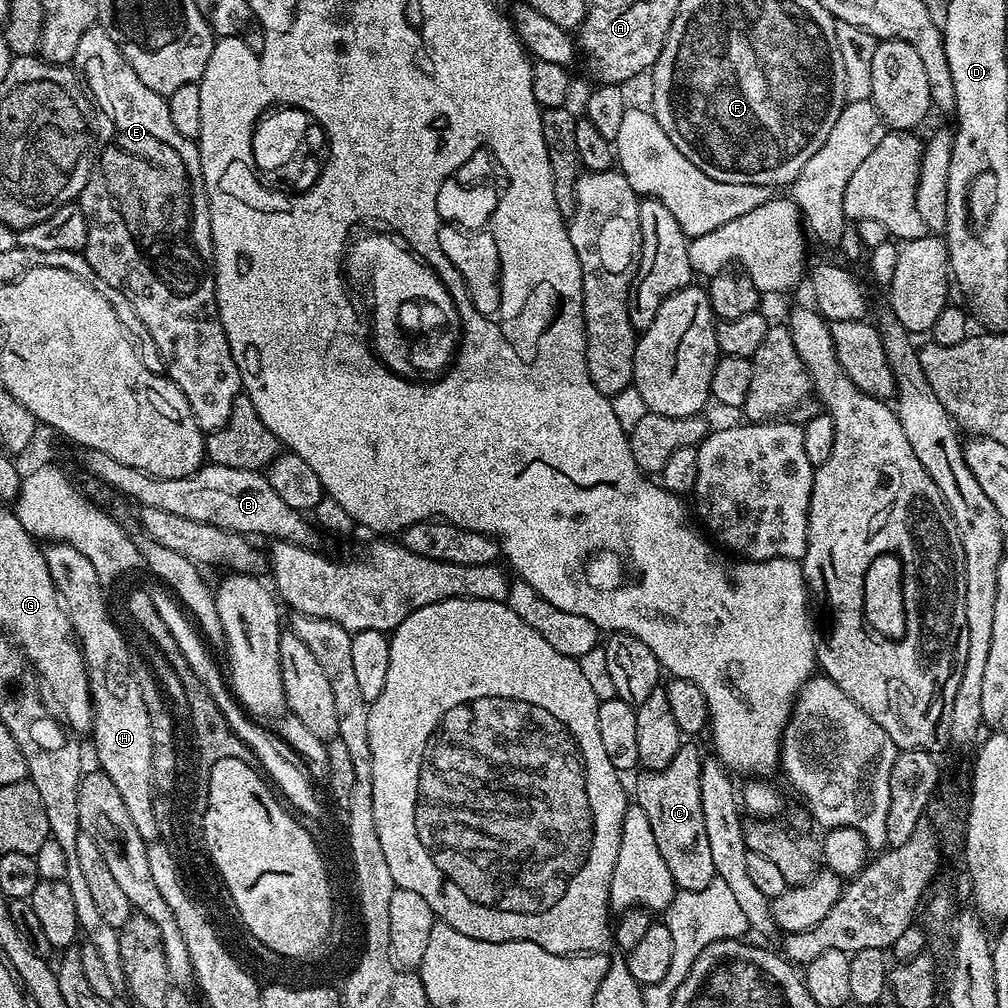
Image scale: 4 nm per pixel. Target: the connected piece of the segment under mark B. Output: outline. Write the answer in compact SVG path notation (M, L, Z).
M85 448L82 455L85 466L98 479L122 495L137 500L137 505L154 510L166 510L166 514L178 514L178 518L190 518L190 522L213 524L231 532L257 532L260 536L272 536L273 541L285 540L310 549L317 547L317 529L310 523L309 517L286 506L286 502L282 502L282 498L274 494L274 486L270 486L263 471L234 470L230 466L205 462L200 465L198 471L186 478L158 478L134 466L126 466L110 458L110 454L102 454L102 450Z

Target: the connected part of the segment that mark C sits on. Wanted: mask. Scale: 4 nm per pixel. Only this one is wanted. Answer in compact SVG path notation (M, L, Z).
M696 742L681 743L678 754L670 758L670 766L645 771L644 777L636 784L636 796L634 792L635 803L646 814L646 819L650 822L650 830L654 830L654 839L658 841L658 850L670 869L677 889L682 892L703 890L716 879L714 861L710 855L710 841L706 838L706 821L702 816L702 762L704 759Z

